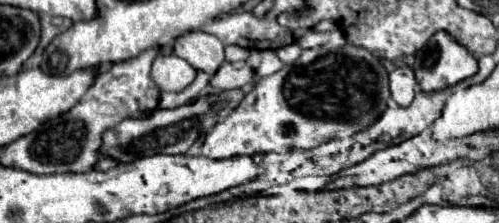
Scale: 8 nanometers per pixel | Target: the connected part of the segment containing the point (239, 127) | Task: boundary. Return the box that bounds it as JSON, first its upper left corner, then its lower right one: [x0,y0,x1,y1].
[201,45,389,159]

